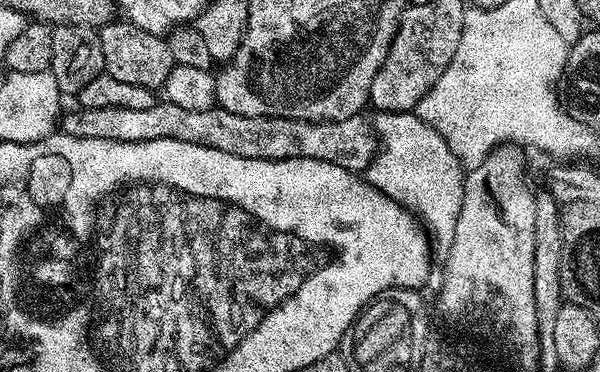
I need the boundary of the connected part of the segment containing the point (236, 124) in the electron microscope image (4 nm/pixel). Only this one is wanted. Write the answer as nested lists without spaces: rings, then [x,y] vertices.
[[[157,102],[146,110],[98,106],[77,107],[75,111],[65,111],[58,120],[59,131],[74,138],[106,138],[106,142],[150,142],[158,138],[174,138],[178,142],[194,142],[214,150],[226,150],[226,154],[238,154],[238,158],[314,158],[348,168],[357,174],[367,169],[378,151],[378,141],[371,123],[360,116],[315,124],[269,116],[246,118],[242,114],[230,114],[230,110],[219,106],[210,110],[182,110],[182,106],[167,102]]]

